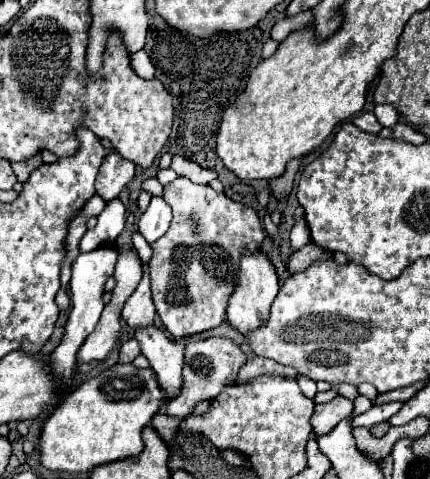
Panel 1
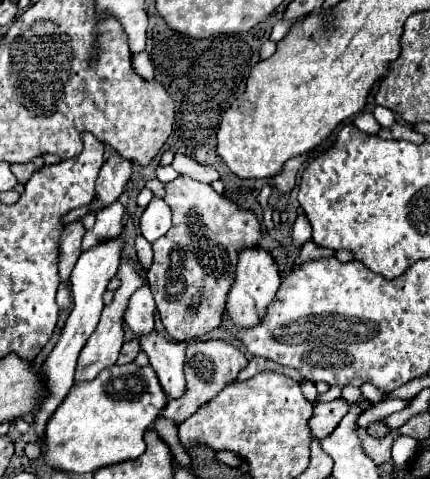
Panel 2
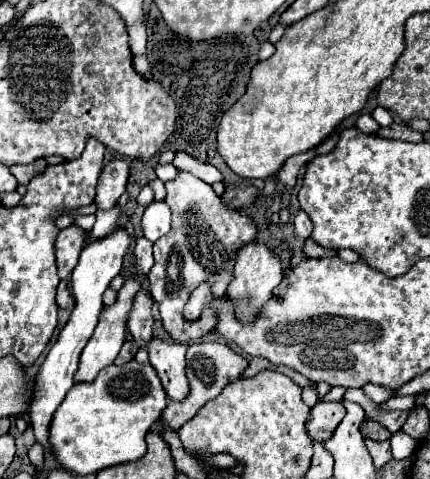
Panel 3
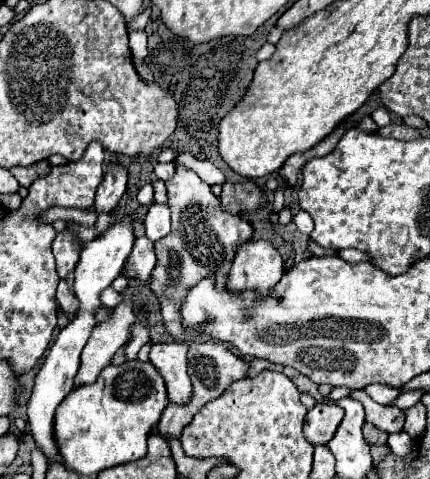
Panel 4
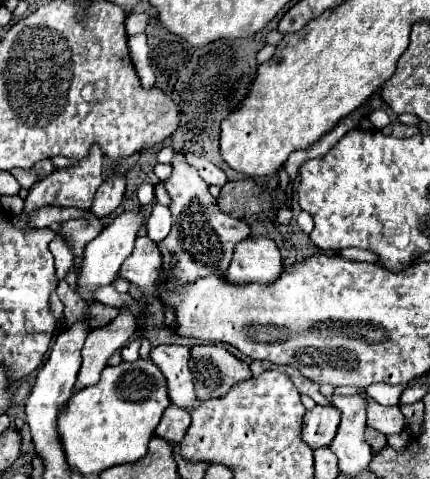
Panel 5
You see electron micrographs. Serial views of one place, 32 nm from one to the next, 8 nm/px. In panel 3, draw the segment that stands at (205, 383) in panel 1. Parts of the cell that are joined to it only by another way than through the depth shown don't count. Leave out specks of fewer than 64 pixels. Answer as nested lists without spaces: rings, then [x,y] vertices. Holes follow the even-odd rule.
[[[194,342],[188,346],[188,354],[186,354],[186,376],[188,376],[188,382],[190,382],[190,392],[184,400],[170,400],[166,410],[162,412],[162,420],[172,426],[174,430],[178,430],[186,420],[190,420],[198,408],[202,408],[208,400],[216,398],[222,388],[234,380],[238,380],[238,376],[242,374],[242,370],[248,366],[248,360],[234,352],[228,344],[222,344],[222,342]]]

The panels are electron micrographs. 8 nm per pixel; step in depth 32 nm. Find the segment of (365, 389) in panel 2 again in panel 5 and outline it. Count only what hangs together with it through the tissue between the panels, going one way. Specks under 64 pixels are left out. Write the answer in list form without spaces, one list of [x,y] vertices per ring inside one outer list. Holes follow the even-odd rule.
[[[372,384],[366,388],[366,394],[376,400],[382,406],[396,406],[398,398],[402,394],[402,390],[406,388],[406,384],[400,386],[388,386],[388,384]]]

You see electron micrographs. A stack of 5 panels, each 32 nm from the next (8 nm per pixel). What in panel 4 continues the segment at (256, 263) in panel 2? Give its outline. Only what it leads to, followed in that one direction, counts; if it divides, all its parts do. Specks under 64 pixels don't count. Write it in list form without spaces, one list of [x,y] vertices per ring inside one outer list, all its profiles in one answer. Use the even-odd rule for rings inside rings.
[[[250,240],[236,250],[228,290],[256,290],[264,298],[280,282],[282,274],[284,266],[278,250],[266,240]]]

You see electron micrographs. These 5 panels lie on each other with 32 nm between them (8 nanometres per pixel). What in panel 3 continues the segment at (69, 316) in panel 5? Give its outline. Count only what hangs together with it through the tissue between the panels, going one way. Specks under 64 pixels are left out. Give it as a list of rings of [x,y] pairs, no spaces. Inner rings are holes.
[[[62,280],[60,286],[58,286],[56,302],[58,302],[60,308],[72,308],[72,306],[74,306],[74,298],[72,298],[72,294],[70,294],[70,290],[68,290],[68,284],[66,284],[64,280]]]

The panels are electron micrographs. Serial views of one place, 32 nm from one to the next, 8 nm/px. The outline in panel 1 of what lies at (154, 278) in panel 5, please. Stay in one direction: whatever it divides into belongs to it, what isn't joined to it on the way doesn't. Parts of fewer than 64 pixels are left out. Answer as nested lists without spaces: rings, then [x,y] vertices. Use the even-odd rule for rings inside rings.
[[[134,234],[134,236],[132,236],[132,246],[138,250],[138,254],[140,254],[142,262],[148,262],[148,260],[150,260],[152,250],[150,250],[150,244],[144,240],[144,236],[142,236],[142,234]]]

